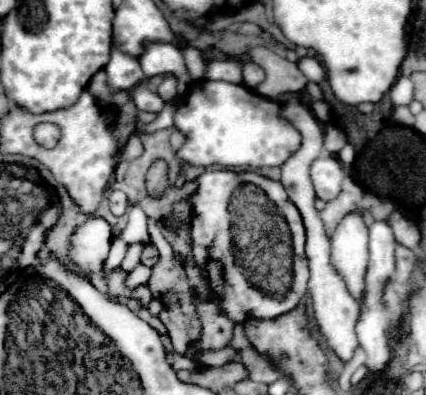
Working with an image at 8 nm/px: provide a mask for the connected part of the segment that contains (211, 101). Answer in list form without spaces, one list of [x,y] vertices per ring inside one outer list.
[[[193,81],[189,85],[189,91],[179,99],[173,127],[179,129],[185,135],[185,143],[177,149],[175,157],[181,165],[193,165],[193,167],[209,167],[209,165],[221,165],[225,169],[233,167],[281,167],[301,145],[301,133],[293,127],[291,121],[279,115],[281,103],[273,99],[265,99],[257,95],[257,91],[249,91],[245,85],[235,85],[227,81]]]

